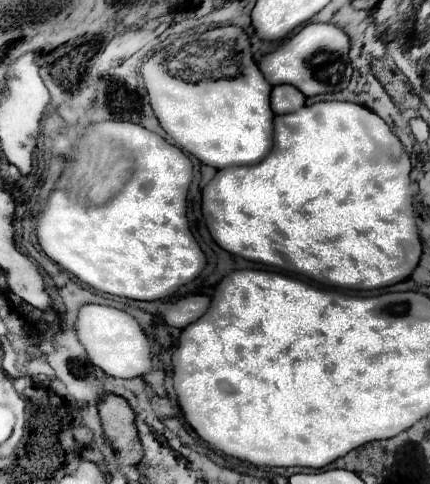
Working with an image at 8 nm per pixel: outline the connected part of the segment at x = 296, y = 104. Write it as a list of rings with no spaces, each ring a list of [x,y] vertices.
[[[281,84],[271,90],[271,110],[275,114],[297,112],[303,106],[305,106],[305,96],[295,86]]]

